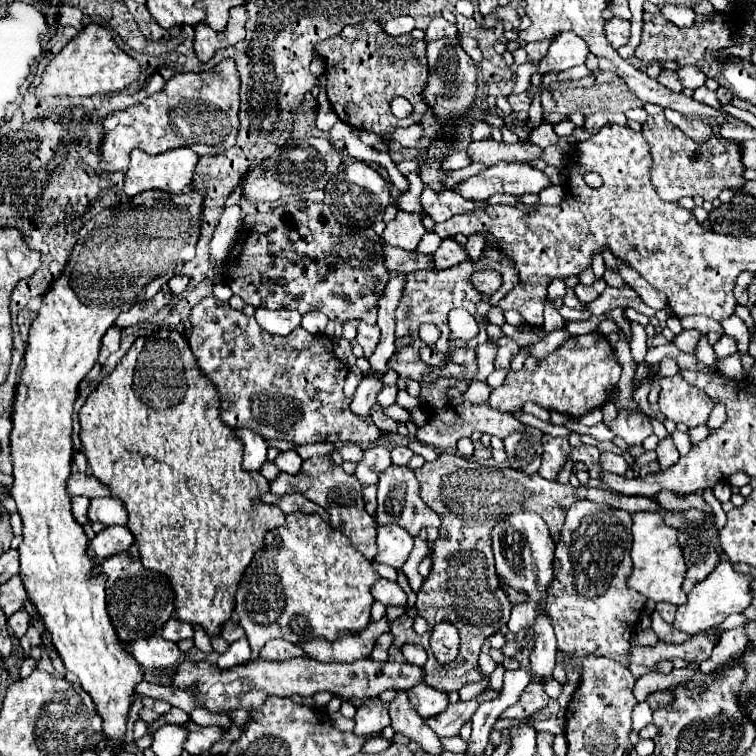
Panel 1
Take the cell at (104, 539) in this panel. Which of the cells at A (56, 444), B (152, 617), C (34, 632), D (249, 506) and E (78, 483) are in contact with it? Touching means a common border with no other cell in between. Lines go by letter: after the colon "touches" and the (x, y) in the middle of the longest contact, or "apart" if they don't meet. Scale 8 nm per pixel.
A: touches (88, 554)
B: touches (115, 553)
C: apart
D: touches (131, 532)
E: apart

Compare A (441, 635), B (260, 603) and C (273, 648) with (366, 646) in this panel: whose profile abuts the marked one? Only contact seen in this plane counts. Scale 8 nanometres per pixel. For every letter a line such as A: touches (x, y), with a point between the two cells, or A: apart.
A: apart
B: touches (338, 636)
C: touches (303, 649)

